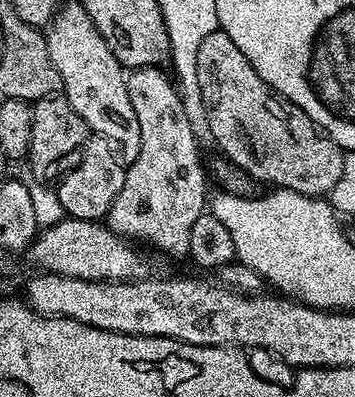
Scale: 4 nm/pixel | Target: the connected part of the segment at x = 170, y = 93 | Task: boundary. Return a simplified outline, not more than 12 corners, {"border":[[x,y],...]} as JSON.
{"border":[[160,66],[125,81],[139,153],[107,226],[173,259],[207,211],[207,167]]}

